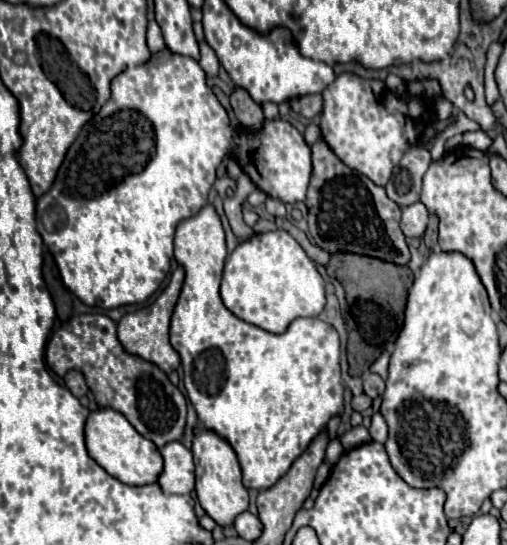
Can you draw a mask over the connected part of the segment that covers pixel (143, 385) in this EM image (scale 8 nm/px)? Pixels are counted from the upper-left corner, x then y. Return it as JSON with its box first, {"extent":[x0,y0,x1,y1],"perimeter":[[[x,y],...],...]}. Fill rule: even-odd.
{"extent":[46,313,186,449],"perimeter":[[[100,313],[72,317],[52,333],[46,345],[46,361],[60,377],[70,369],[82,371],[98,405],[118,409],[130,425],[158,449],[182,439],[186,427],[186,399],[168,381],[162,369],[122,349],[116,337],[116,323],[110,317]]]}

